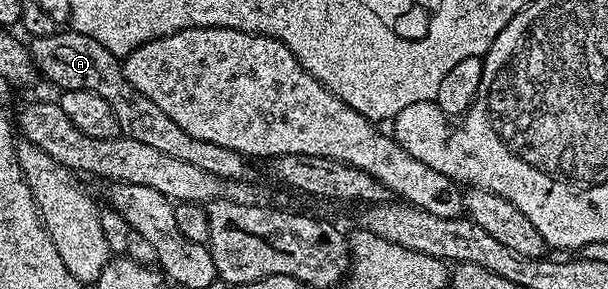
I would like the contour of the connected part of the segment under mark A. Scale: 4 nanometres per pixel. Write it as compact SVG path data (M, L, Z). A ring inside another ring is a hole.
M56 31L52 35L30 37L28 41L30 57L34 67L43 78L47 77L59 90L83 89L100 95L100 99L108 102L112 112L116 114L116 123L122 128L121 136L136 139L136 143L145 143L148 147L156 147L156 151L164 151L164 155L173 155L175 159L184 159L184 163L193 163L204 171L212 171L212 175L227 179L238 179L248 165L247 158L232 151L228 147L213 145L207 141L196 139L184 131L148 95L136 91L122 70L122 61L113 55L96 39L88 39L88 35L73 31ZM66 32L66 33L62 33Z

